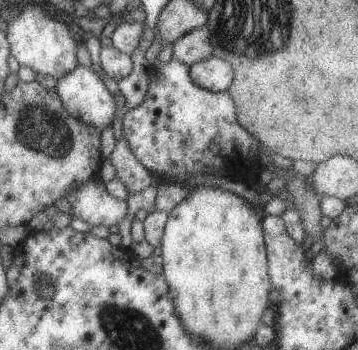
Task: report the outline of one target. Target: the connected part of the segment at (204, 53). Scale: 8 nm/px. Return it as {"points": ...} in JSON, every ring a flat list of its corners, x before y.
{"points":[[206,26,195,28,183,34,171,45,171,56,186,66,190,66,212,55,210,35]]}

